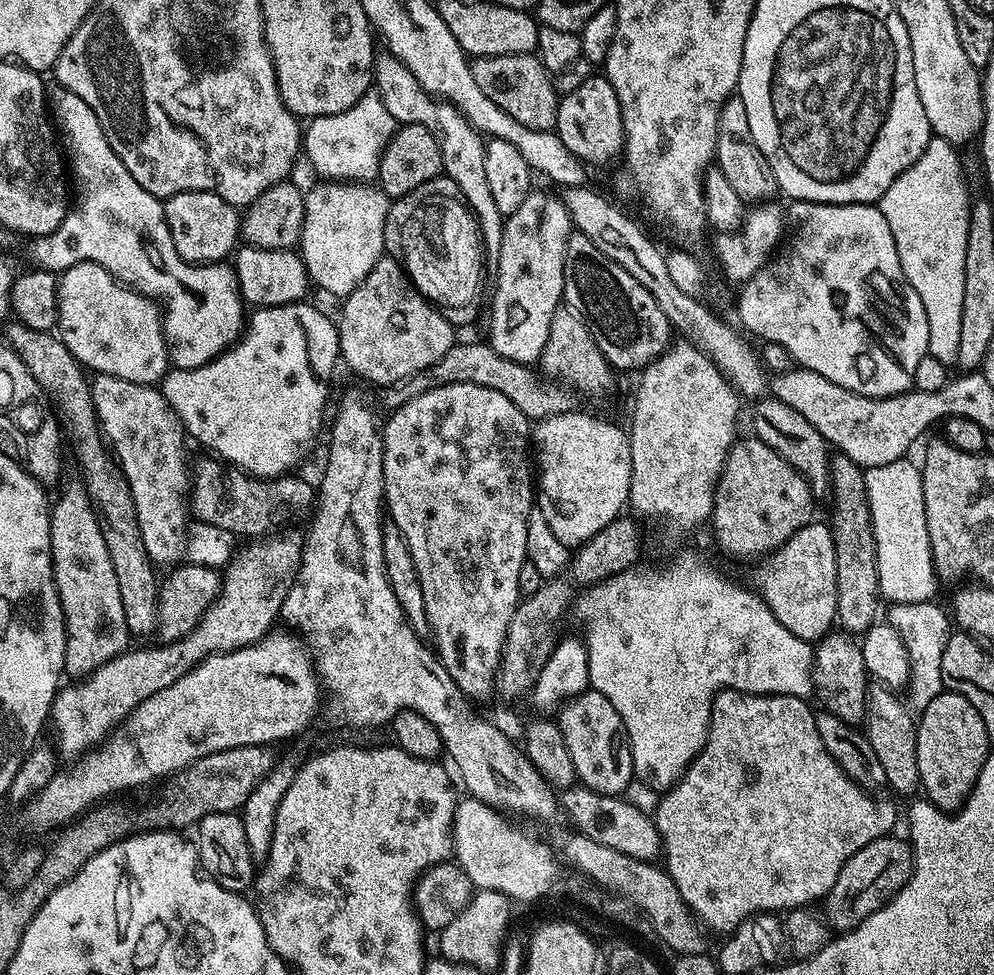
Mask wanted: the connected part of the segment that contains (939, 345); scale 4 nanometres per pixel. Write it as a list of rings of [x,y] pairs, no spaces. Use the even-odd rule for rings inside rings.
[[[933,136],[918,162],[907,168],[878,202],[879,210],[890,226],[890,234],[894,234],[898,262],[902,262],[902,274],[906,274],[918,298],[922,298],[922,306],[926,310],[928,355],[949,366],[955,365],[958,358],[962,327],[962,289],[966,283],[966,233],[970,230],[973,201],[973,197],[968,196],[968,180],[964,177],[966,169],[961,153],[956,152],[959,152],[957,145],[946,142],[940,136]]]

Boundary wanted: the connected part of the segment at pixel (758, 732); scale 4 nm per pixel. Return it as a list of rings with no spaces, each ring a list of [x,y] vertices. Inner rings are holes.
[[[726,688],[714,698],[712,717],[708,723],[708,741],[702,751],[694,757],[688,771],[673,788],[667,789],[654,811],[656,829],[662,845],[662,864],[670,874],[674,886],[678,886],[678,894],[686,902],[688,909],[705,929],[713,928],[723,934],[735,933],[742,921],[755,917],[757,912],[779,913],[779,908],[791,910],[803,908],[813,902],[823,901],[834,886],[842,866],[862,846],[874,842],[874,838],[882,838],[893,831],[896,824],[896,808],[888,800],[875,800],[875,795],[857,786],[852,779],[830,758],[830,750],[822,746],[822,738],[818,734],[816,712],[808,705],[807,699],[798,696],[770,696],[755,692],[735,692]]]

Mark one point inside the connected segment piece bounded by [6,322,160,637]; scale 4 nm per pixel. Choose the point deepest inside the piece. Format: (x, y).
(58, 373)

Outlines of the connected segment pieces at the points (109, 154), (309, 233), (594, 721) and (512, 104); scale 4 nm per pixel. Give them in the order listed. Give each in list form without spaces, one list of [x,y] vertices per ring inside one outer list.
[[[59,86],[53,89],[50,92],[50,112],[55,123],[64,127],[64,136],[68,139],[66,156],[70,161],[75,191],[76,188],[80,191],[80,197],[77,200],[75,197],[74,207],[66,214],[58,230],[54,230],[49,236],[35,237],[31,241],[31,263],[57,274],[87,260],[102,266],[121,284],[135,288],[141,296],[155,298],[162,305],[164,340],[168,344],[168,359],[175,367],[197,368],[208,364],[240,340],[246,328],[246,305],[240,295],[235,267],[228,262],[191,264],[182,259],[174,246],[174,238],[170,238],[170,226],[164,217],[161,201],[138,186],[138,182],[134,182],[134,174],[130,174],[130,170],[122,166],[122,158],[114,154],[102,130],[102,122],[98,122],[94,110],[90,110],[90,106],[86,106],[86,102],[78,98],[78,94]]]
[[[320,182],[312,193],[309,191],[305,195],[304,205],[306,214],[298,245],[298,255],[304,259],[309,281],[332,296],[346,298],[364,281],[366,274],[374,270],[380,257],[385,255],[384,231],[390,198],[381,192],[379,187],[365,186],[360,182]]]
[[[589,690],[581,696],[563,701],[559,712],[558,723],[566,738],[566,750],[570,750],[570,758],[574,758],[577,781],[602,796],[627,793],[624,791],[628,783],[634,780],[632,755],[626,726],[622,718],[618,718],[618,710],[614,710],[614,706],[610,706],[609,700],[602,698],[602,694]]]
[[[502,54],[501,56],[478,56],[471,61],[474,82],[478,82],[482,94],[494,102],[514,122],[522,122],[530,130],[551,132],[556,127],[560,101],[553,80],[539,55]]]

